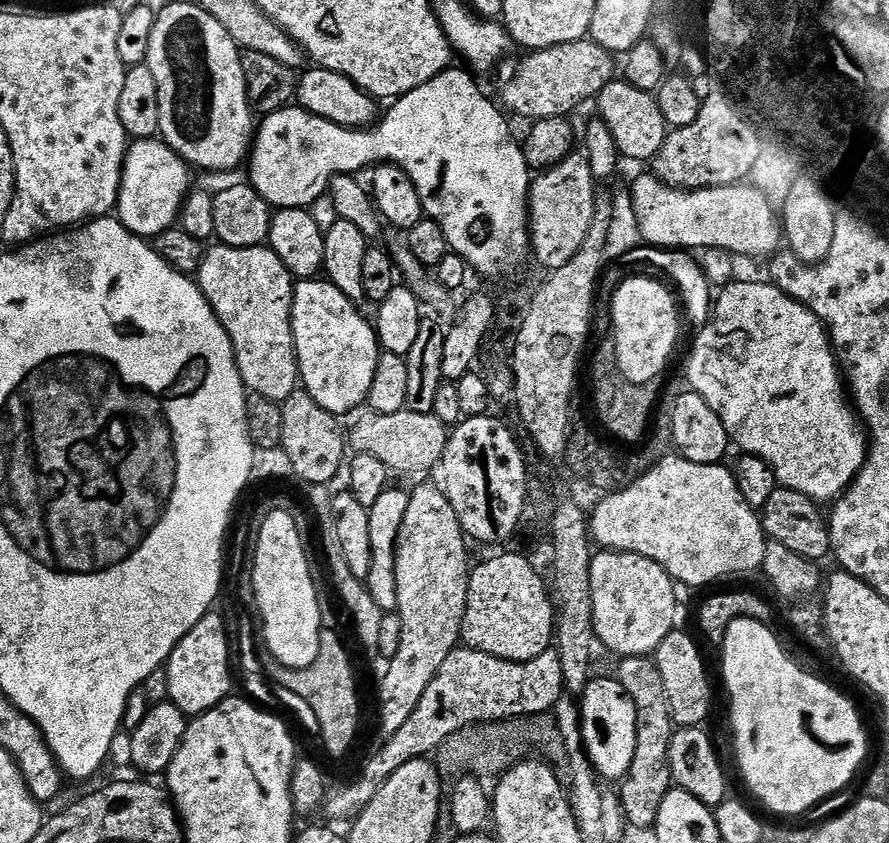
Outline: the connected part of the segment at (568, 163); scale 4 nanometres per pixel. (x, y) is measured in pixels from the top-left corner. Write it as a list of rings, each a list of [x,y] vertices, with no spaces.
[[[571,154],[537,176],[540,177],[531,181],[528,190],[530,252],[544,270],[551,270],[566,266],[582,246],[596,209],[598,188],[584,154]]]

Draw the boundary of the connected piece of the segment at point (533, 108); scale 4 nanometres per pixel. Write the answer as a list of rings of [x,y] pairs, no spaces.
[[[590,38],[541,48],[526,55],[530,56],[522,57],[517,64],[508,58],[499,65],[498,100],[509,113],[517,112],[525,116],[528,122],[555,116],[567,117],[579,104],[587,100],[595,101],[600,91],[612,83],[618,72],[617,61],[616,64],[612,61],[615,60],[613,53],[607,52]]]

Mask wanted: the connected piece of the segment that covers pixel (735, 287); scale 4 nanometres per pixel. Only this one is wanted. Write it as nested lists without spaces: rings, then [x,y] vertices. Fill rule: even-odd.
[[[733,282],[719,294],[721,296],[718,297],[717,295],[715,297],[714,307],[710,312],[712,321],[701,330],[700,337],[696,340],[696,348],[698,351],[704,352],[704,356],[698,357],[693,362],[692,369],[688,372],[688,380],[692,383],[689,384],[691,391],[696,392],[704,400],[707,400],[710,407],[718,409],[721,419],[727,424],[731,443],[735,447],[737,444],[741,448],[739,450],[741,453],[757,456],[769,464],[776,476],[777,485],[794,490],[798,494],[806,494],[811,500],[817,502],[825,502],[824,500],[828,500],[827,502],[835,501],[844,494],[849,484],[859,474],[860,467],[864,465],[866,440],[858,427],[857,417],[846,399],[846,388],[842,383],[842,372],[838,367],[838,361],[827,328],[806,305],[800,304],[794,297],[788,296],[781,288],[777,288],[771,282],[765,282],[765,284],[739,284],[739,282]]]

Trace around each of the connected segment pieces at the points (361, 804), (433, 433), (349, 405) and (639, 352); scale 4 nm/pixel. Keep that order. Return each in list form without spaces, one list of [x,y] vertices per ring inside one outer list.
[[[458,646],[446,656],[446,661],[426,686],[414,713],[394,735],[385,739],[382,750],[365,764],[360,778],[355,783],[331,785],[327,789],[322,812],[328,820],[355,819],[384,785],[386,778],[406,762],[435,753],[444,739],[465,727],[549,712],[561,697],[563,699],[563,689],[561,658],[555,647],[526,663],[518,663],[476,648]]]
[[[409,412],[392,414],[367,414],[352,429],[347,429],[346,440],[353,453],[373,455],[388,470],[396,472],[428,472],[439,465],[446,450],[450,432],[438,417],[431,412]]]
[[[304,278],[295,285],[292,293],[292,335],[296,337],[298,363],[301,367],[299,383],[326,411],[333,414],[352,412],[368,399],[368,391],[374,378],[382,349],[376,338],[375,327],[364,321],[357,305],[338,286],[324,278]]]
[[[632,276],[622,281],[620,289],[612,296],[616,366],[621,377],[635,384],[651,381],[649,376],[636,376],[636,372],[653,372],[657,378],[664,376],[664,367],[671,362],[676,339],[680,336],[681,313],[678,311],[678,300],[673,289],[667,283],[664,284],[647,280],[644,276]]]

